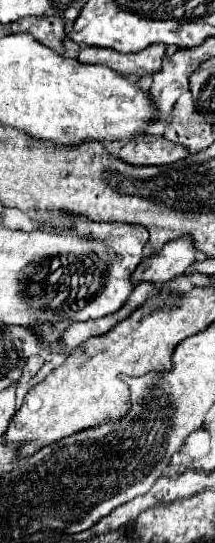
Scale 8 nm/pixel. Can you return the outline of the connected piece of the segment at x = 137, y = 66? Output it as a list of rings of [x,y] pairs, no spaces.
[[[150,45],[140,53],[126,53],[126,55],[116,53],[112,49],[84,47],[76,59],[84,63],[108,65],[112,71],[126,77],[142,77],[142,75],[152,75],[160,71],[164,51],[166,51],[166,45]]]

